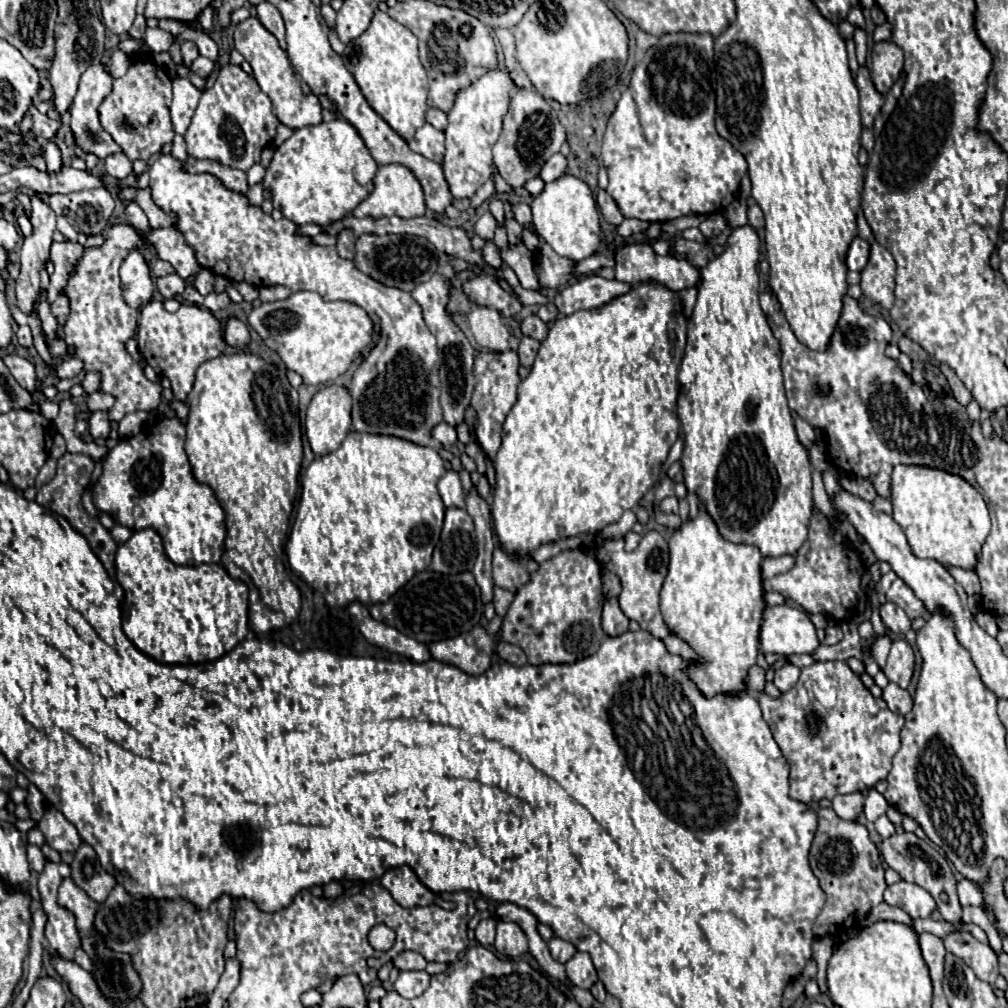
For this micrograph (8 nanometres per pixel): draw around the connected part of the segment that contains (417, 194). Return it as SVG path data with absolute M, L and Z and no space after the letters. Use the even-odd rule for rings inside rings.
M384 164L378 166L376 176L374 176L374 188L368 194L368 198L364 198L356 208L354 208L354 216L400 216L400 218L416 218L416 216L424 216L426 212L426 204L424 204L424 194L422 194L422 186L418 182L418 178L412 174L410 168L402 166L402 164Z

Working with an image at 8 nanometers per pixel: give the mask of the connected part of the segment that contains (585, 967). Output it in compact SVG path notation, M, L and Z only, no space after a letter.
M576 952L564 966L566 966L568 978L580 988L590 988L598 980L590 956L584 952Z

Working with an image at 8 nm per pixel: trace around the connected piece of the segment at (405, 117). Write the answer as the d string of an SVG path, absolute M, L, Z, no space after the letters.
M376 10L370 28L362 36L346 44L342 60L372 110L382 116L398 136L410 140L414 132L426 122L428 108L428 76L418 58L416 36L408 28L392 20L386 12Z

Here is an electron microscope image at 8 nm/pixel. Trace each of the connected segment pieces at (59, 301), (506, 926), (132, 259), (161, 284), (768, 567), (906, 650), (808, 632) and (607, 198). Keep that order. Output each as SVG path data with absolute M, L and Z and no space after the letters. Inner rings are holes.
M58 294L54 300L52 300L52 304L50 304L50 310L52 310L52 314L56 316L56 320L58 320L58 324L62 326L64 322L66 322L66 318L68 318L68 298L64 296L64 294Z
M498 922L496 926L496 942L494 942L494 948L508 956L508 958L518 958L522 956L524 952L528 952L528 940L522 932L522 928L518 924L512 924L512 922Z
M132 250L120 268L122 278L122 298L130 308L140 308L150 302L154 284L150 278L150 268L140 254L140 250Z
M168 274L164 278L158 278L156 280L156 286L158 286L158 292L164 296L164 298L174 298L178 294L184 292L184 280L178 276L178 274Z
M780 556L780 558L764 558L762 560L762 578L772 578L780 572L788 572L788 568L792 568L794 564L794 556Z
M894 640L882 672L888 676L890 682L898 684L900 688L908 688L914 674L914 650L906 640Z
M788 604L782 606L766 606L762 612L762 626L760 626L760 652L774 652L774 654L812 654L818 648L816 628L810 622L810 614L802 608L794 608Z
M598 190L596 202L598 202L598 208L600 208L600 212L602 212L602 216L604 216L604 220L606 220L606 222L610 222L610 224L618 226L618 224L624 220L624 216L620 214L620 210L618 210L616 202L612 200L612 196L610 196L606 190Z

